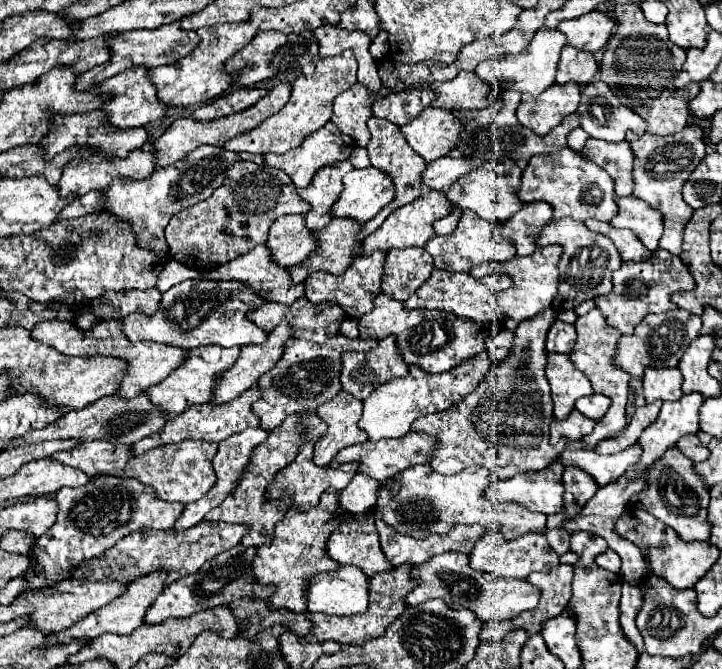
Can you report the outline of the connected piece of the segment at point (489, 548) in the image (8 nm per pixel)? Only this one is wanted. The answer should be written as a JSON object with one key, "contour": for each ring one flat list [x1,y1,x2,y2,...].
{"contour":[[487,532,483,538,477,540,469,564,477,572,491,572,495,576,509,576,509,578,527,578,531,572,549,572,557,568,559,556,555,556,555,550,551,550,543,534,527,534,515,540,505,540,495,532]]}

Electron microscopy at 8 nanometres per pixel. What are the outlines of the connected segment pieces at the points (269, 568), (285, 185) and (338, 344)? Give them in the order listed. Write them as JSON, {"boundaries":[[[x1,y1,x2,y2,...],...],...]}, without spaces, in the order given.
{"boundaries":[[[323,492,317,506,313,506,307,512,297,512,297,508,289,508,285,518,275,526,273,542,263,544,257,548,255,560,253,560,253,578,259,584,273,584,275,594,267,598,267,608,271,610,289,610,289,612,305,612,305,584,309,578,321,572,337,570,339,564,327,556,327,538,331,532,343,522,345,512,337,506,337,494,335,492]],[[237,160,223,184,197,206,175,214,165,230,169,254,173,260,197,270,227,264,229,260,251,252,257,244,267,242,269,226,285,214,307,214,311,204,297,196,297,190,281,170]],[[335,334,325,344,315,344,315,342,307,342,307,340,287,340,281,360,267,374,263,374,257,380,261,398,251,406,251,410,259,418,259,422,261,422,259,426,265,432,271,432,281,424,281,420,285,420,291,414,315,412,321,404,329,402,341,390,339,356,343,352,371,350,371,348,375,348,375,344,377,344,377,340,361,340,361,338,349,340,341,334]]]}

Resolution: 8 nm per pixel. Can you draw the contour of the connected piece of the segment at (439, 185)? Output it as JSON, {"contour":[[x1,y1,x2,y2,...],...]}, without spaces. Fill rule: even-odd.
{"contour":[[443,156,439,160,427,162,427,168,421,176,421,182,429,190,443,190,443,188,449,188,457,178,461,178,463,174,467,174,475,168,477,168,477,164,473,160]]}

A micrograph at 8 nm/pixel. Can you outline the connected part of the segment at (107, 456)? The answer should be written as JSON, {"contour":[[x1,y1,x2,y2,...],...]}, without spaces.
{"contour":[[107,440,83,442,79,448,69,452,55,452,51,460,73,466,87,476,119,476,119,478,137,478,141,484,149,486,155,492,155,498,165,502,195,502,205,496,205,492,215,484,215,472,211,470,211,458,217,452,217,444,201,440,185,440,179,444,167,444,153,448,139,456,129,454,129,446,113,446]]}

